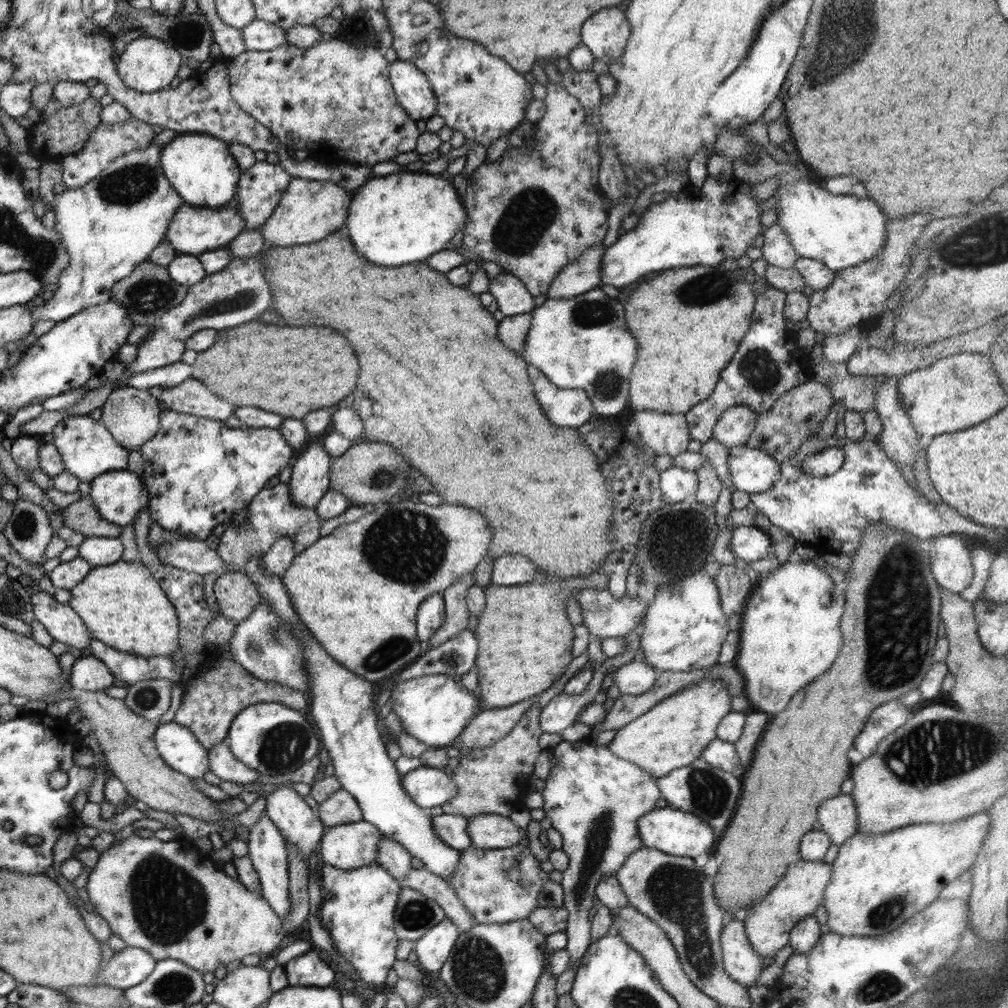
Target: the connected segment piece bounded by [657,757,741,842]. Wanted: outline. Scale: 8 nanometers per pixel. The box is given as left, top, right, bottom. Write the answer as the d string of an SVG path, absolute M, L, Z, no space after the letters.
M698 757L689 765L670 771L657 781L662 798L668 801L668 806L694 813L699 819L708 823L714 829L718 842L734 814L736 802L741 797L741 778L731 772L716 768Z

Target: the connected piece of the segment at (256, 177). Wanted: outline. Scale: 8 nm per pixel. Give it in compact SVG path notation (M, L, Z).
M267 161L241 171L234 205L245 220L245 230L261 228L273 215L292 177L280 163Z

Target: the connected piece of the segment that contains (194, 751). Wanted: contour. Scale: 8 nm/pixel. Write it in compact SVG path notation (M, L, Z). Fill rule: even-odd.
M174 721L157 725L156 745L170 768L177 769L193 779L204 778L212 770L208 749L185 725Z

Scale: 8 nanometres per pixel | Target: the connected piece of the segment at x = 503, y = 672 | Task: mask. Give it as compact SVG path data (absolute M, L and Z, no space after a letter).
M584 578L544 579L516 586L489 584L485 607L477 617L478 696L486 709L504 708L542 693L572 662L574 631L566 613L566 598L584 588Z

